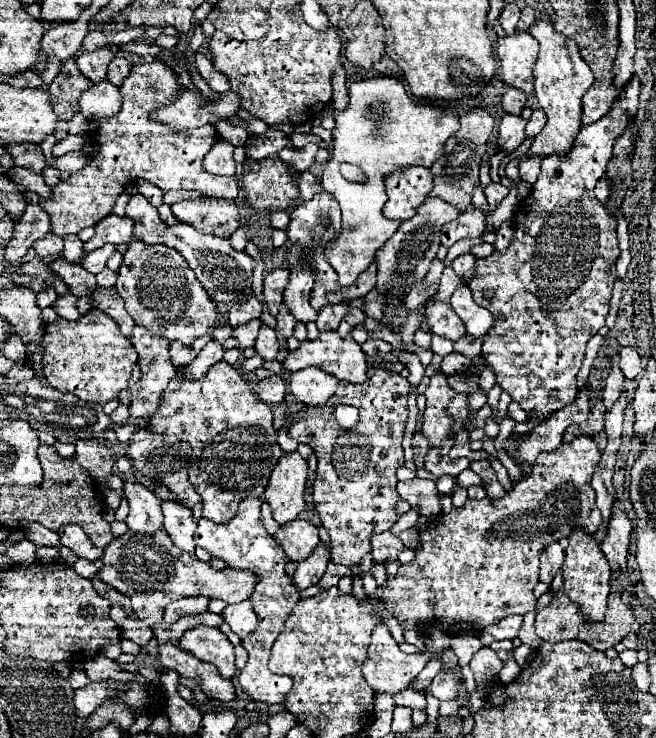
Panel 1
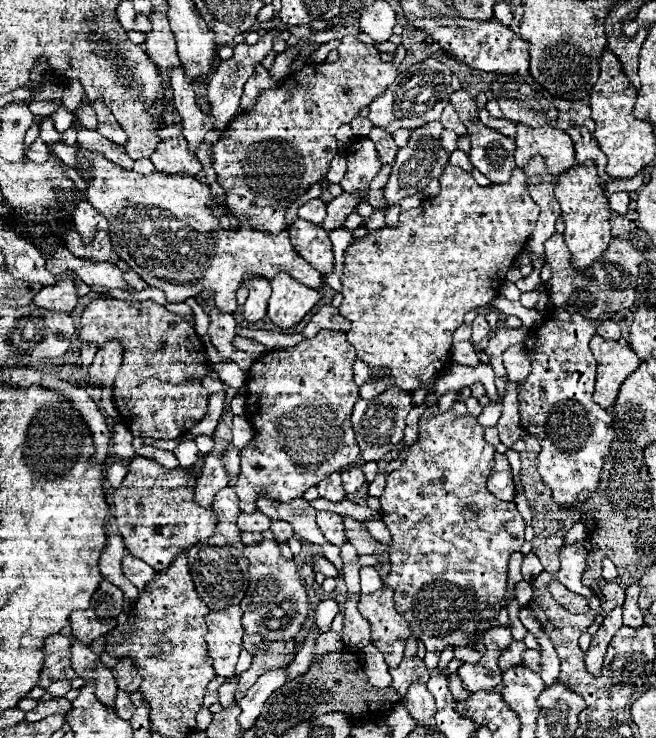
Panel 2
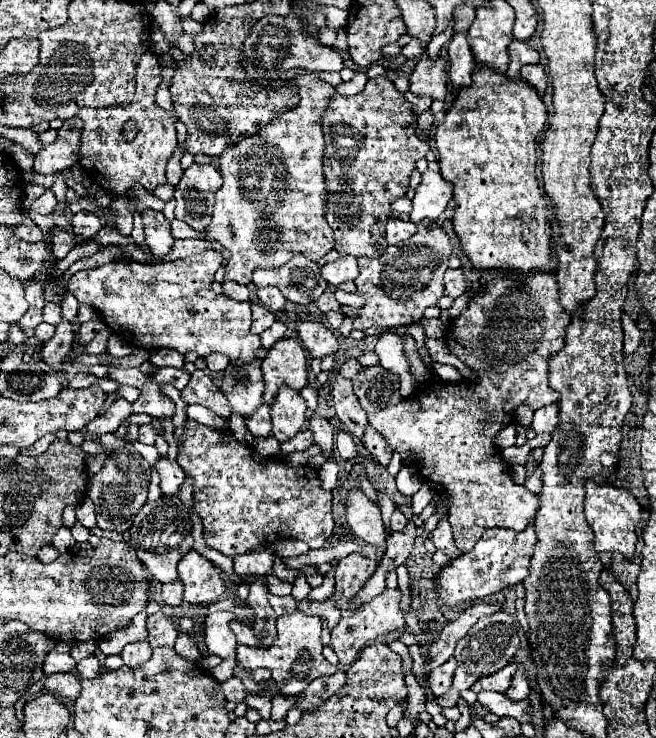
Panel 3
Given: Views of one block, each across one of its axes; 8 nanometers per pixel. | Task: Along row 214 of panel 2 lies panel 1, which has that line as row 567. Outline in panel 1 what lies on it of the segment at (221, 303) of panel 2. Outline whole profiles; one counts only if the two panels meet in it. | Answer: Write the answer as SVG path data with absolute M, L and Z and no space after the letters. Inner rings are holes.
M130 530L106 546L102 560L104 568L98 576L108 586L116 588L120 594L128 596L134 602L136 618L154 620L154 624L162 622L164 608L174 600L186 596L206 596L224 600L228 604L236 604L250 598L258 584L258 576L250 570L216 570L210 564L200 562L194 554L186 554L174 548L166 530L158 530L152 536L136 534Z

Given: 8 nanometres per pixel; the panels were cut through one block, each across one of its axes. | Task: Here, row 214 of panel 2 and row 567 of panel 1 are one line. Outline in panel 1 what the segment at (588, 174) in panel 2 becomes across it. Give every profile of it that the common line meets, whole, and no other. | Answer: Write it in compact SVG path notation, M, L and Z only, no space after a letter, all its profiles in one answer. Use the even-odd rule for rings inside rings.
M574 528L572 534L568 536L568 548L564 552L566 552L566 558L562 564L562 574L564 574L566 596L572 602L576 602L590 620L600 622L604 618L606 600L610 594L610 566L604 552L600 550L600 544L582 528Z

